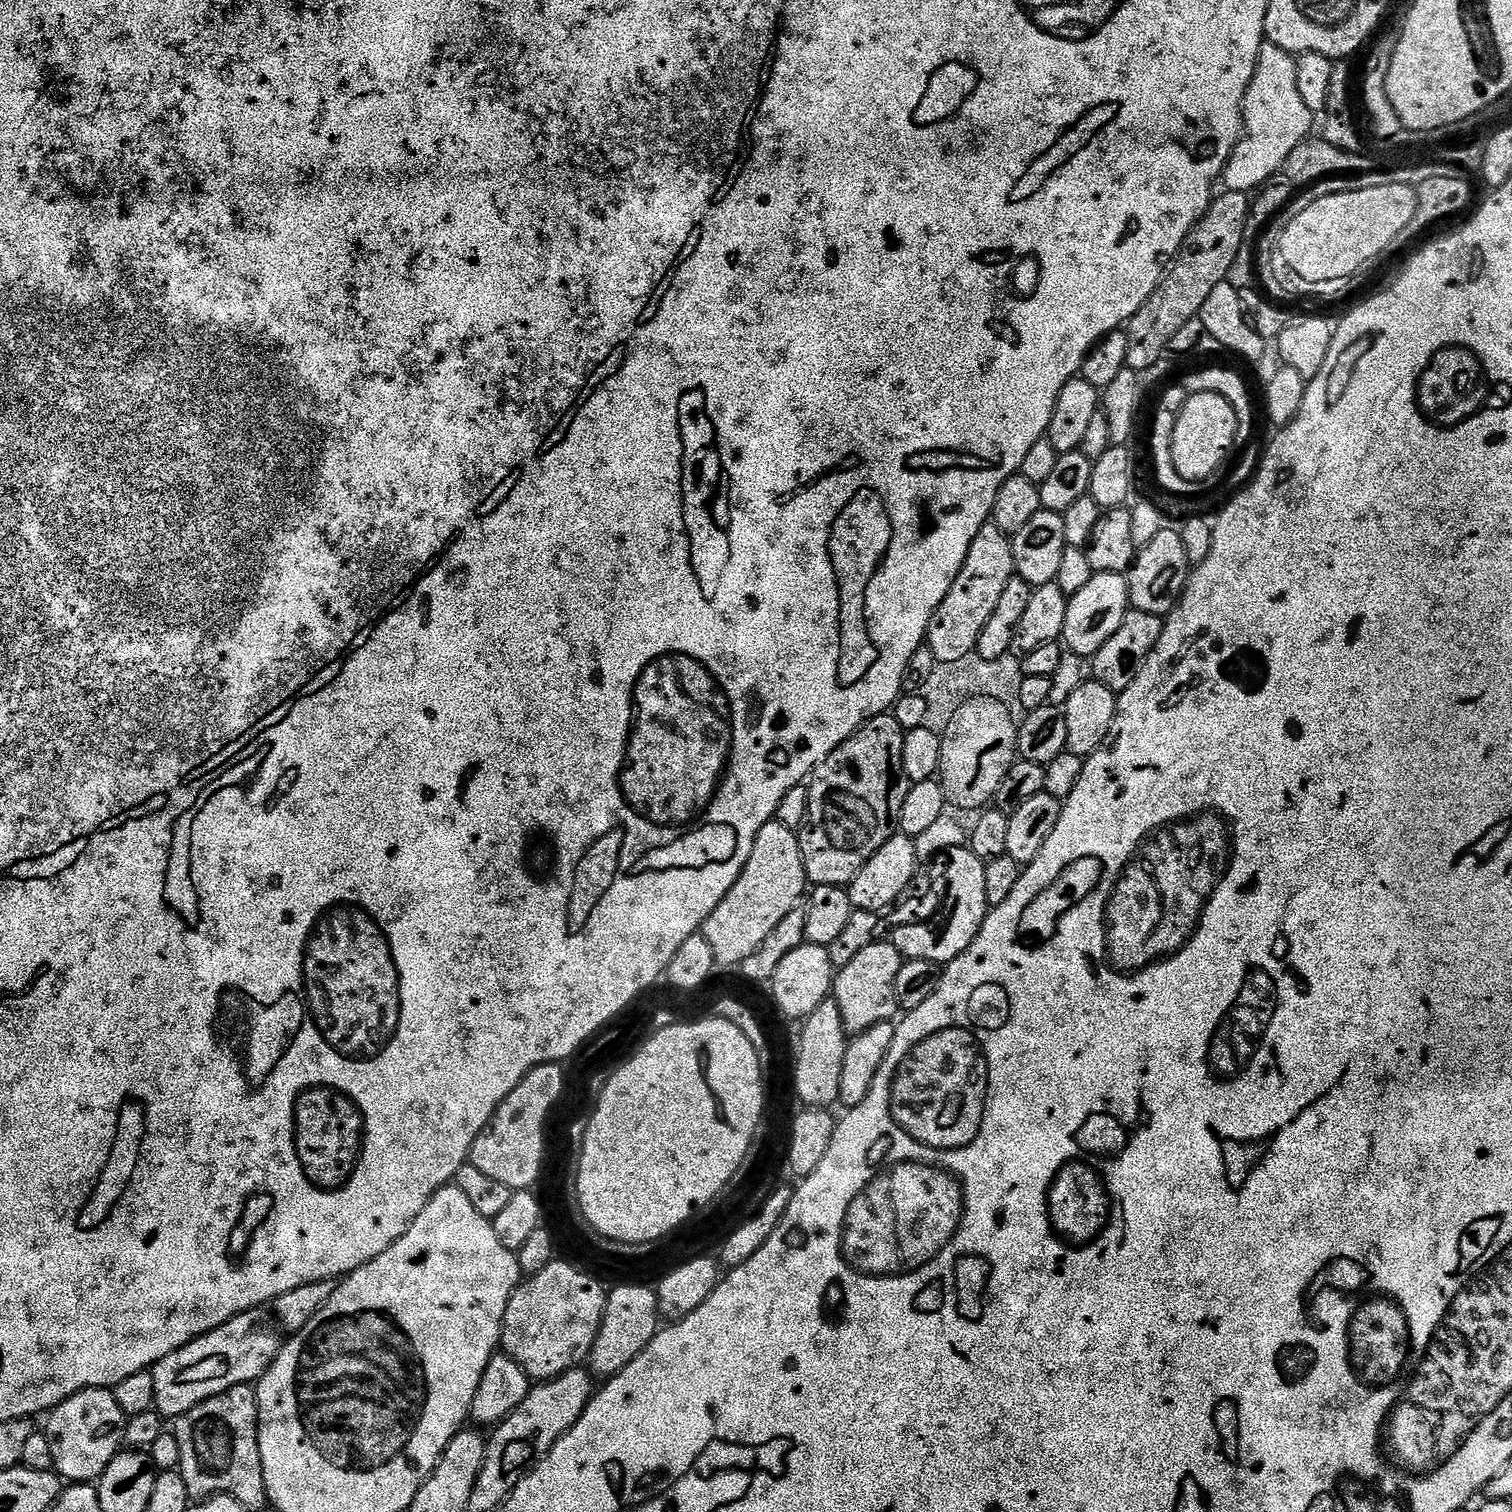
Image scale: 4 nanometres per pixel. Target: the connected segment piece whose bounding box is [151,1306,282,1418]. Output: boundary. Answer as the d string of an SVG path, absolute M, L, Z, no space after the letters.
M267 1307L230 1318L222 1326L199 1336L194 1342L174 1350L151 1369L154 1378L155 1411L165 1418L184 1416L194 1406L239 1384L259 1381L282 1347L282 1332Z

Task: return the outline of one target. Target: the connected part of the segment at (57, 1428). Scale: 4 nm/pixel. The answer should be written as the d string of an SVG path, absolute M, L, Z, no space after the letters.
M87 1388L62 1401L57 1408L47 1413L46 1435L50 1442L50 1454L54 1454L53 1469L68 1482L96 1482L110 1466L113 1458L120 1455L124 1444L126 1417L122 1406L118 1406L116 1394L110 1388Z

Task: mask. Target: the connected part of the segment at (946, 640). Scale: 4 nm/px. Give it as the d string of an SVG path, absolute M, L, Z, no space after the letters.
M984 524L982 530L978 530L978 538L970 542L970 554L966 554L966 562L962 562L958 578L954 578L946 598L942 598L938 610L934 610L930 618L926 647L942 660L964 658L968 648L978 646L978 634L982 634L982 626L986 626L990 614L994 614L1002 589L1015 571L1011 539L998 530L996 524Z

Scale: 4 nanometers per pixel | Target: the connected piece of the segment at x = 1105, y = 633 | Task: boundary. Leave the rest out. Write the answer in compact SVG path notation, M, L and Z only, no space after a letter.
M1094 572L1090 582L1078 590L1078 594L1068 597L1066 626L1062 644L1067 651L1076 655L1091 657L1102 650L1102 642L1122 626L1122 618L1130 611L1128 598L1128 577L1122 572Z

